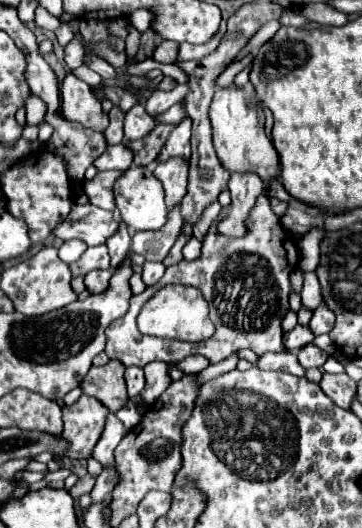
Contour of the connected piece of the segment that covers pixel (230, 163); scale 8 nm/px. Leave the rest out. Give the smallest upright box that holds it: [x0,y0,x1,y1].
[209,83,279,183]

